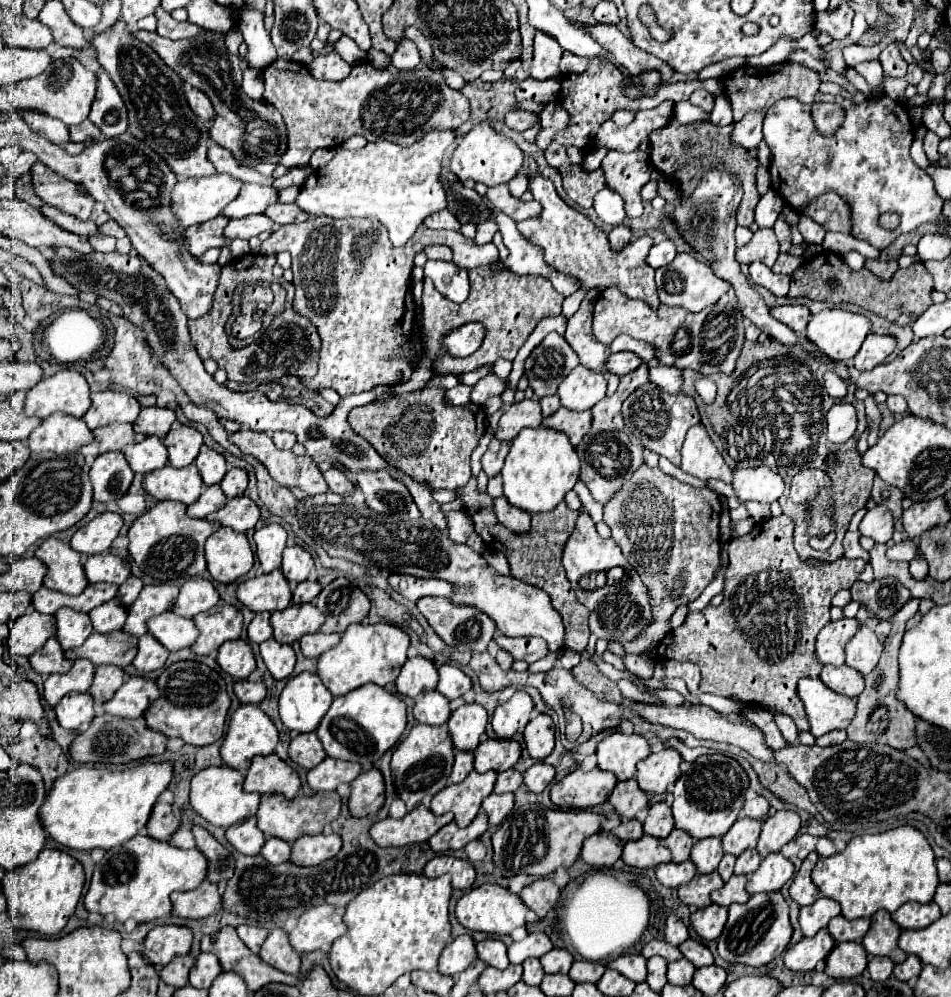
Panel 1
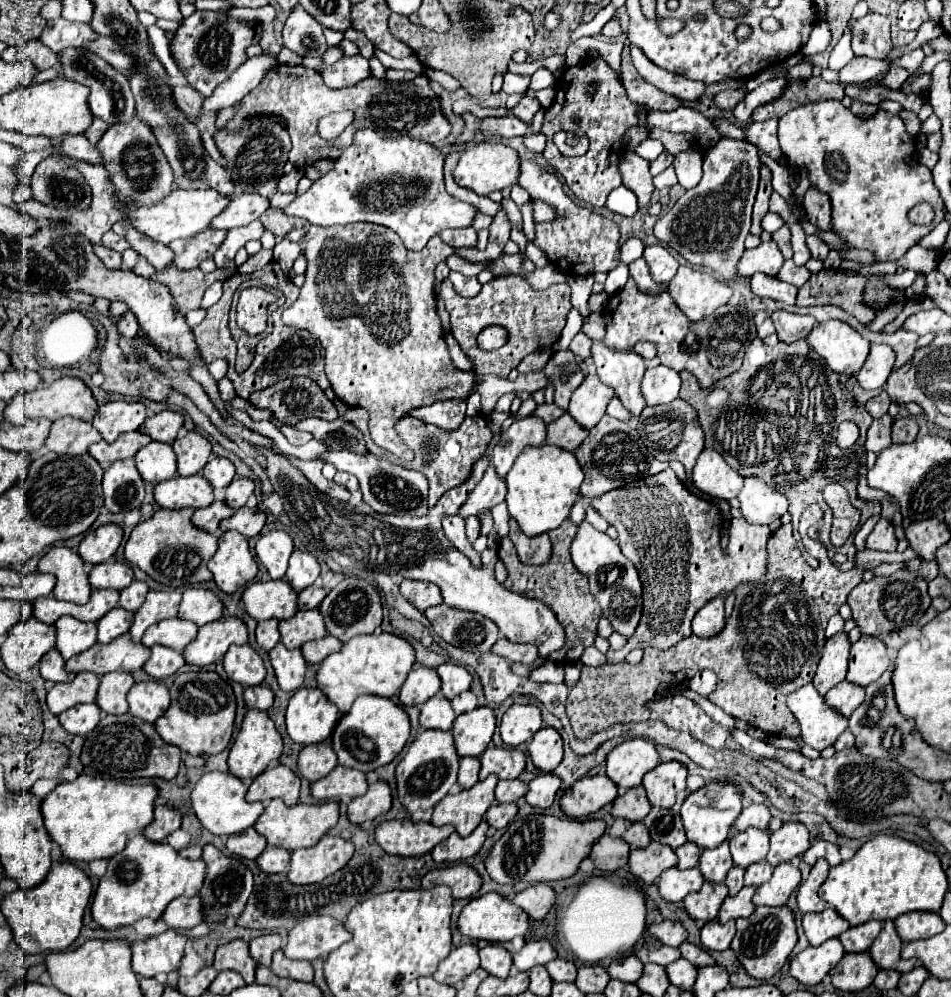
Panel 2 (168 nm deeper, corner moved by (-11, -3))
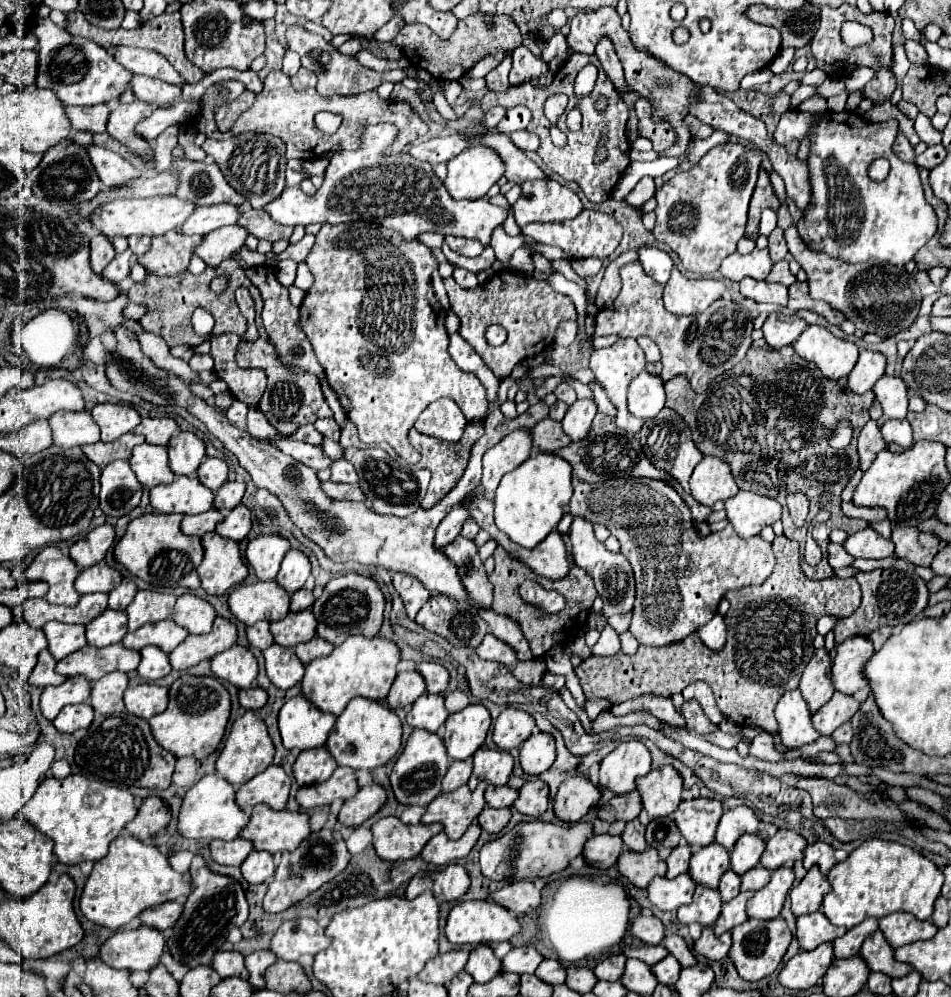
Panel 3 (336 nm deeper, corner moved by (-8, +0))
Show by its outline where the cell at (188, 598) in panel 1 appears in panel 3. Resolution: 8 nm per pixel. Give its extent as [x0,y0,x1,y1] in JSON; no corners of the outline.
[172,593,216,635]

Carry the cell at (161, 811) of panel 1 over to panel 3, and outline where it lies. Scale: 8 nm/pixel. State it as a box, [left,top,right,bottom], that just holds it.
[126,797,170,841]

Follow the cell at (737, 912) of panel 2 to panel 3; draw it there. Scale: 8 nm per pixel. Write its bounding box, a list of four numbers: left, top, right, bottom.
[714,891,754,935]

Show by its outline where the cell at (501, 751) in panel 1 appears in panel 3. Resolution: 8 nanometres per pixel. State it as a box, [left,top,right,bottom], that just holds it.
[468,747,514,789]

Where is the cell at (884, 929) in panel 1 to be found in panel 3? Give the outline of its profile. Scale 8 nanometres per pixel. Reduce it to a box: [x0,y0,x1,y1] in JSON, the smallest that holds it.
[862,929,912,977]

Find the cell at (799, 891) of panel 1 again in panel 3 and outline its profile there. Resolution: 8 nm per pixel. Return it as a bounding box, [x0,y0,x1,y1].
[790,865,830,917]

